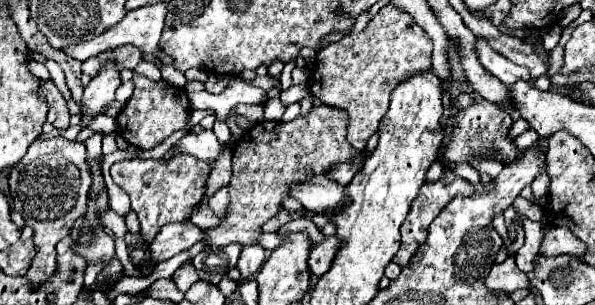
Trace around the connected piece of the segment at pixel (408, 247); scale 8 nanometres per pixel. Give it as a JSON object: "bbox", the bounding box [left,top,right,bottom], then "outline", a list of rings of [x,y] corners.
{"bbox":[393,171,473,267],"outline":[[[447,171],[439,181],[431,183],[431,185],[423,185],[421,191],[419,191],[419,195],[417,195],[417,199],[415,199],[413,205],[411,205],[411,211],[409,211],[407,219],[403,221],[403,227],[401,227],[401,247],[399,247],[399,251],[395,253],[393,261],[395,261],[397,265],[405,267],[405,265],[409,263],[409,259],[417,253],[419,245],[425,241],[427,229],[429,229],[431,221],[439,215],[439,211],[441,211],[455,195],[459,195],[459,193],[461,193],[461,195],[471,195],[471,191],[473,191],[473,185],[471,185],[467,179],[461,179],[459,175],[455,175],[453,171]]]}

